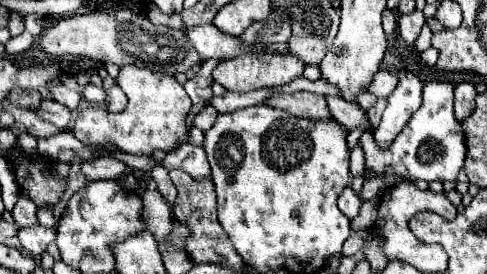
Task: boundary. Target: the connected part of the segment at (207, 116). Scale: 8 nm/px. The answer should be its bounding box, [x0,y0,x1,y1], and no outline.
[194,106,218,130]

